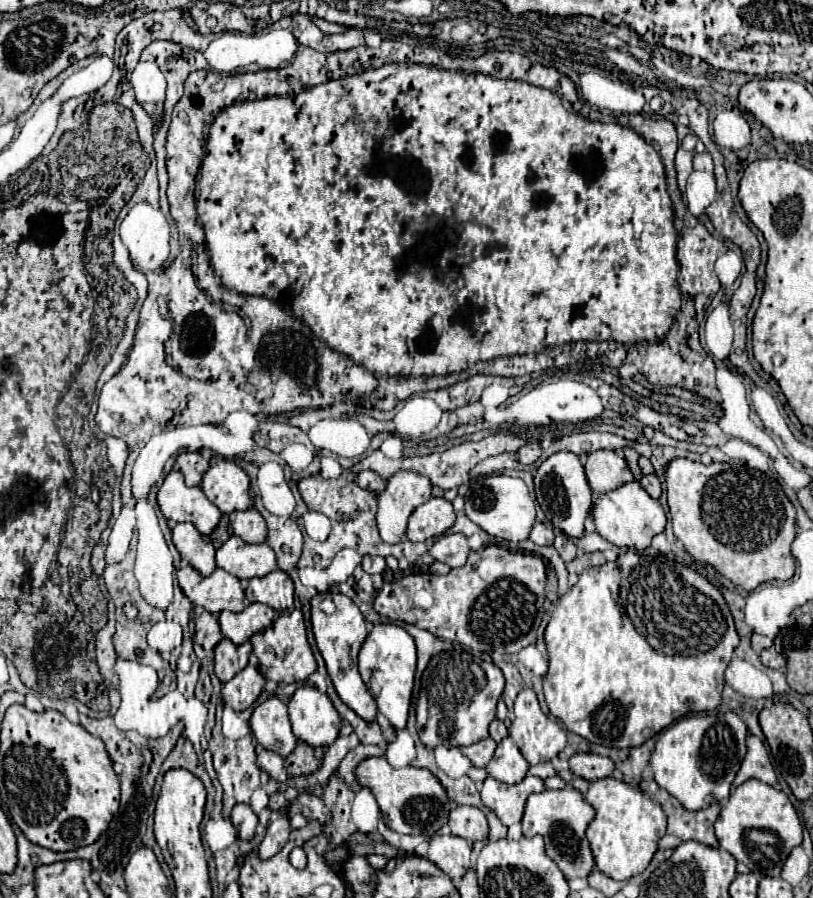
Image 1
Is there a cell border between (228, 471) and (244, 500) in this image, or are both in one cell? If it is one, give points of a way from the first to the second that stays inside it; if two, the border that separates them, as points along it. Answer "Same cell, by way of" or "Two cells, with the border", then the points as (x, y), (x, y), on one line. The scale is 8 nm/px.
Same cell, by way of (233, 487)

